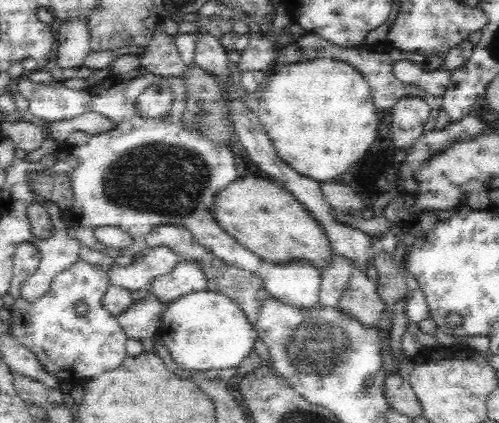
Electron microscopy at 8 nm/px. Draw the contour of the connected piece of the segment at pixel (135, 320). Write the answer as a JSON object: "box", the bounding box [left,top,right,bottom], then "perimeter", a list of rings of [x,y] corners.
{"box":[117,296,167,338],"perimeter":[[[147,296],[136,301],[128,311],[117,316],[118,324],[128,338],[154,338],[161,326],[161,316],[167,305],[156,298]]]}

